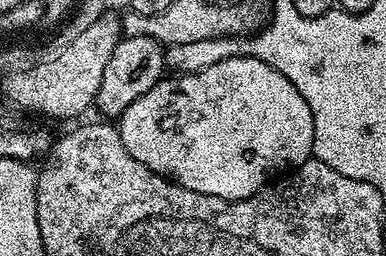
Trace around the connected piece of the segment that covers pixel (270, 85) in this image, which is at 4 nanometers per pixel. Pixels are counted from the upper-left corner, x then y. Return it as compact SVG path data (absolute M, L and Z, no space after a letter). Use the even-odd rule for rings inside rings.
M242 56L230 57L196 73L169 77L160 79L153 88L145 91L145 95L129 103L117 121L125 151L129 151L137 163L145 163L145 167L153 172L198 193L217 195L226 201L240 201L252 197L258 189L268 184L274 169L286 170L302 165L312 156L315 128L309 103L305 103L301 91L297 91L297 87L293 87L293 83L289 83L281 71L269 67L269 63L244 59ZM254 93L255 102L250 105L246 97Z

